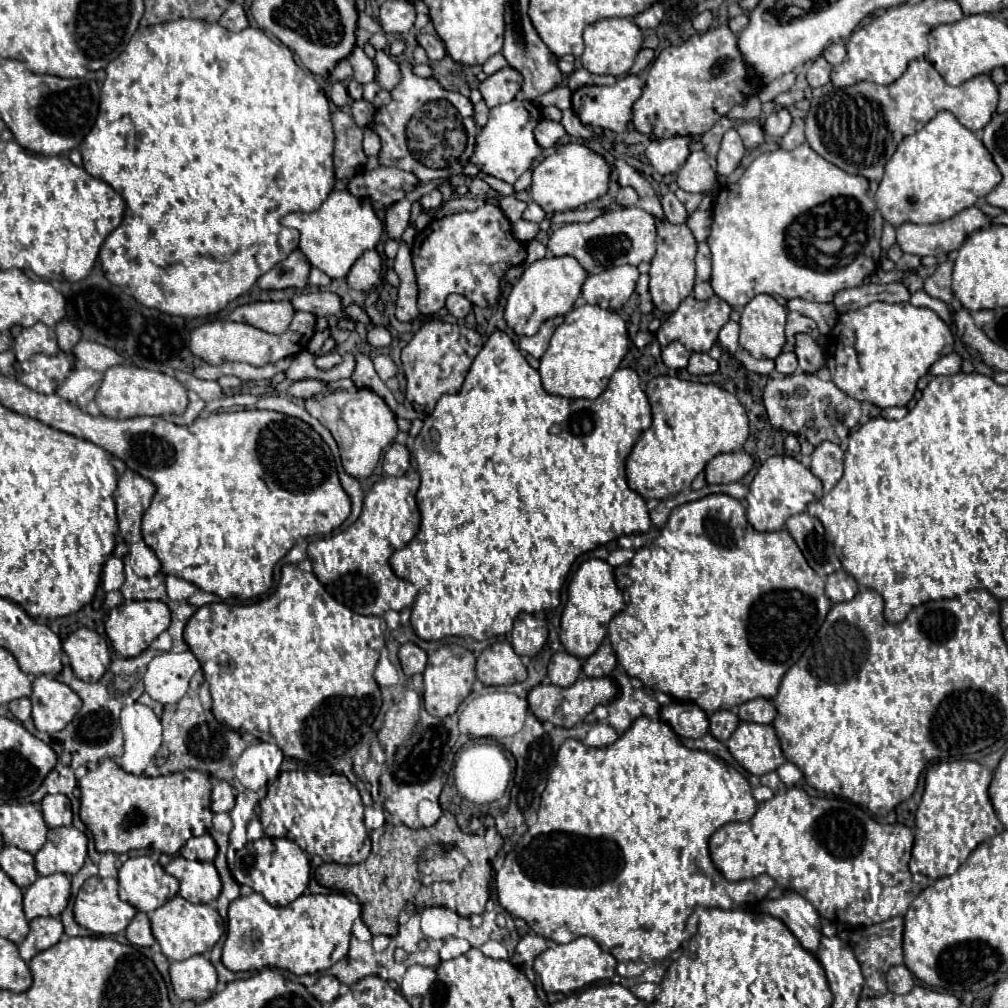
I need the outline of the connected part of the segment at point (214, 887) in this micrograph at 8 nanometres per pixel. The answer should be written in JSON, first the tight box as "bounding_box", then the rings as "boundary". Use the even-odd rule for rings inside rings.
{"bounding_box":[166,857,222,903],"boundary":[[[176,857],[168,863],[166,871],[180,881],[180,895],[190,903],[212,903],[222,891],[220,875],[214,863]]]}

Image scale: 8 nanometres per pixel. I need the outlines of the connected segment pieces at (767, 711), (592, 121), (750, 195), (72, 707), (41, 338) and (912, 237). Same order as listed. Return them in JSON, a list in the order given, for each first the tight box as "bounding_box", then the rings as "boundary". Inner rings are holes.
[{"bounding_box":[738,699,776,723],"boundary":[[[752,699],[738,707],[740,721],[754,721],[754,723],[772,723],[776,717],[776,707],[770,699]]]},{"bounding_box":[572,75,644,133],"boundary":[[[624,75],[614,83],[614,87],[598,87],[598,85],[580,87],[578,91],[572,93],[572,109],[582,121],[582,125],[592,125],[622,133],[626,125],[632,121],[632,105],[638,101],[642,85],[644,81],[638,75]]]},{"bounding_box":[706,143,882,307],"boundary":[[[808,143],[792,151],[764,151],[750,163],[738,183],[718,191],[712,209],[712,233],[706,241],[712,251],[710,285],[714,293],[732,307],[744,307],[760,293],[830,303],[834,293],[862,285],[864,277],[878,269],[882,219],[876,219],[874,213],[876,203],[868,197],[868,179],[844,173],[840,167],[824,161]],[[834,235],[846,241],[836,255],[826,255],[814,245],[814,237],[828,239]]]},{"bounding_box":[32,675,80,731],"boundary":[[[38,675],[32,683],[32,719],[38,731],[60,731],[78,713],[80,697],[52,675]]]},{"bounding_box":[14,323,60,363],"boundary":[[[36,323],[32,327],[22,329],[22,333],[14,339],[14,353],[16,353],[16,359],[20,363],[26,361],[28,357],[36,355],[36,353],[56,355],[58,351],[60,349],[58,349],[58,343],[56,343],[54,329],[50,329],[42,323]]]},{"bounding_box":[896,207,992,257],"boundary":[[[968,207],[962,213],[954,215],[948,221],[942,223],[934,223],[934,225],[914,225],[914,223],[904,223],[896,229],[896,243],[900,245],[900,249],[904,253],[912,253],[918,257],[924,255],[934,255],[934,257],[946,257],[948,253],[954,253],[960,249],[960,245],[964,243],[964,237],[970,235],[976,229],[988,227],[992,225],[992,217],[986,215],[984,211],[980,211],[978,207]]]}]

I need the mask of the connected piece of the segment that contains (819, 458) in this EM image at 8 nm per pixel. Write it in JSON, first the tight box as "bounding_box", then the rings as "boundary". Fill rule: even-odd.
{"bounding_box":[810,441,844,493],"boundary":[[[824,441],[814,449],[810,471],[822,481],[824,493],[828,493],[836,485],[836,481],[840,481],[842,463],[844,463],[844,453],[832,441]]]}

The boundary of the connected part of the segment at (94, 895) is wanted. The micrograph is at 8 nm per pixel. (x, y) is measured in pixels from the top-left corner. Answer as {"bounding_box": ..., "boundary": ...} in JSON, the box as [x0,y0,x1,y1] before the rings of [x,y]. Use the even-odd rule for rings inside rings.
{"bounding_box":[74,877,136,935],"boundary":[[[90,877],[74,903],[76,923],[98,935],[124,931],[136,913],[132,905],[118,897],[118,879],[114,877]]]}

